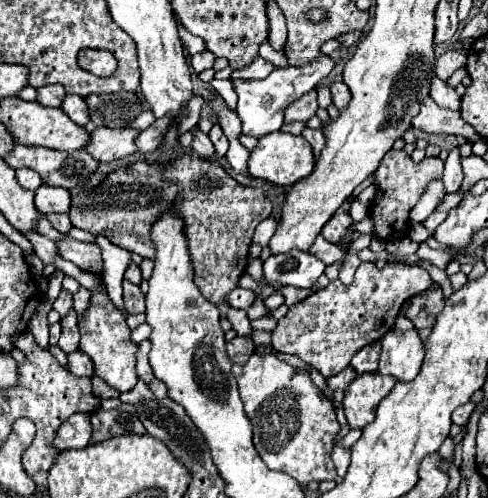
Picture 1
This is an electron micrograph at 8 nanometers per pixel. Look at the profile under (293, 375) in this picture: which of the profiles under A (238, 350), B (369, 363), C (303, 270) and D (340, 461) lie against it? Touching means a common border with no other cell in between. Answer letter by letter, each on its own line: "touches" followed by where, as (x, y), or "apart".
A: touches (246, 359)
B: apart
C: apart
D: touches (333, 461)

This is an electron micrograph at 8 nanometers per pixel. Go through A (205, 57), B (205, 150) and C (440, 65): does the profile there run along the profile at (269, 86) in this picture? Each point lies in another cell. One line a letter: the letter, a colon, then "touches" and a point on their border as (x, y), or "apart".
A: apart
B: apart
C: apart

